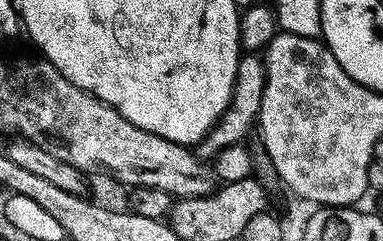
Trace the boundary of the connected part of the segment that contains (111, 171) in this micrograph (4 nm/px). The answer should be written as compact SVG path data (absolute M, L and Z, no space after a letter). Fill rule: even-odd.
M69 80L59 84L55 108L71 108L71 165L83 175L108 174L123 186L160 190L163 194L172 194L175 200L209 197L216 192L214 172L194 149L178 146L137 128L137 124L129 124L112 106L69 84Z

